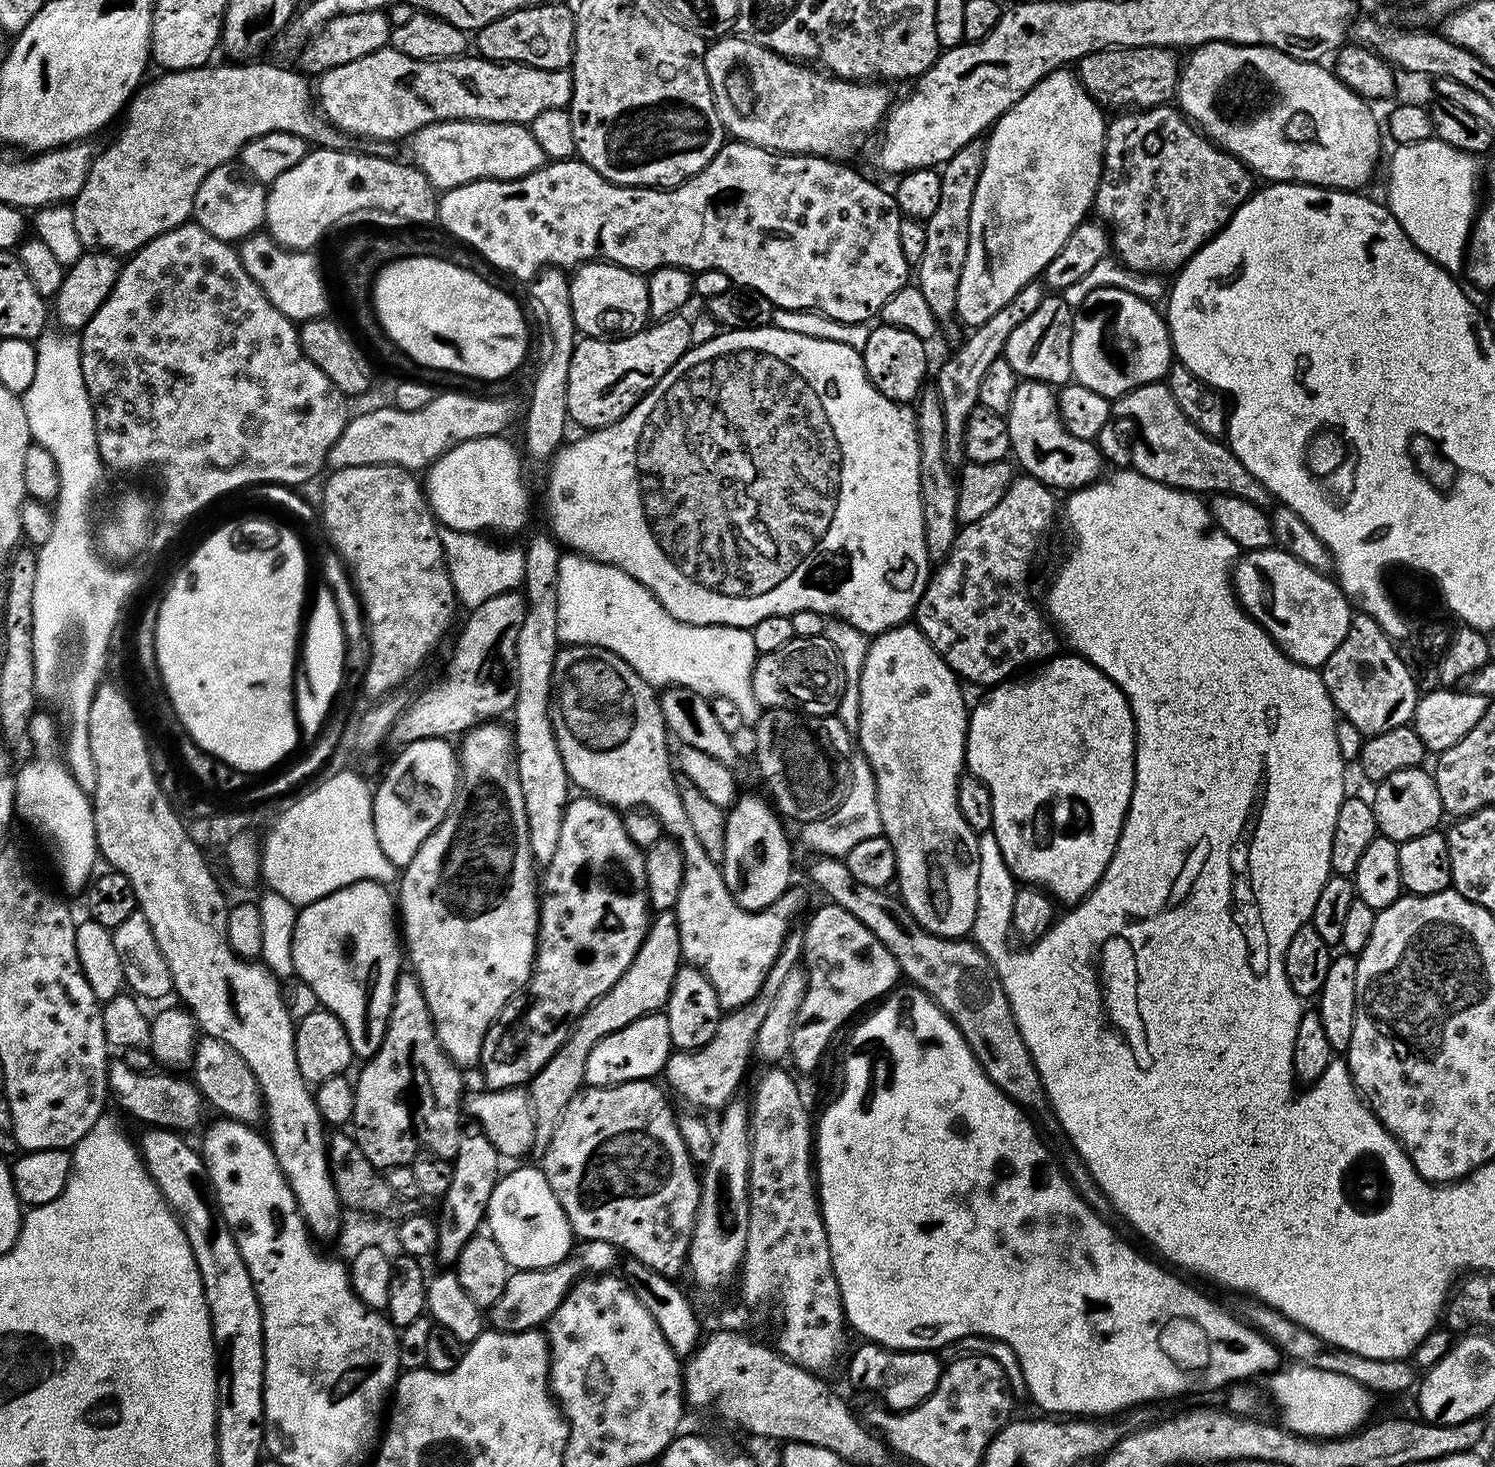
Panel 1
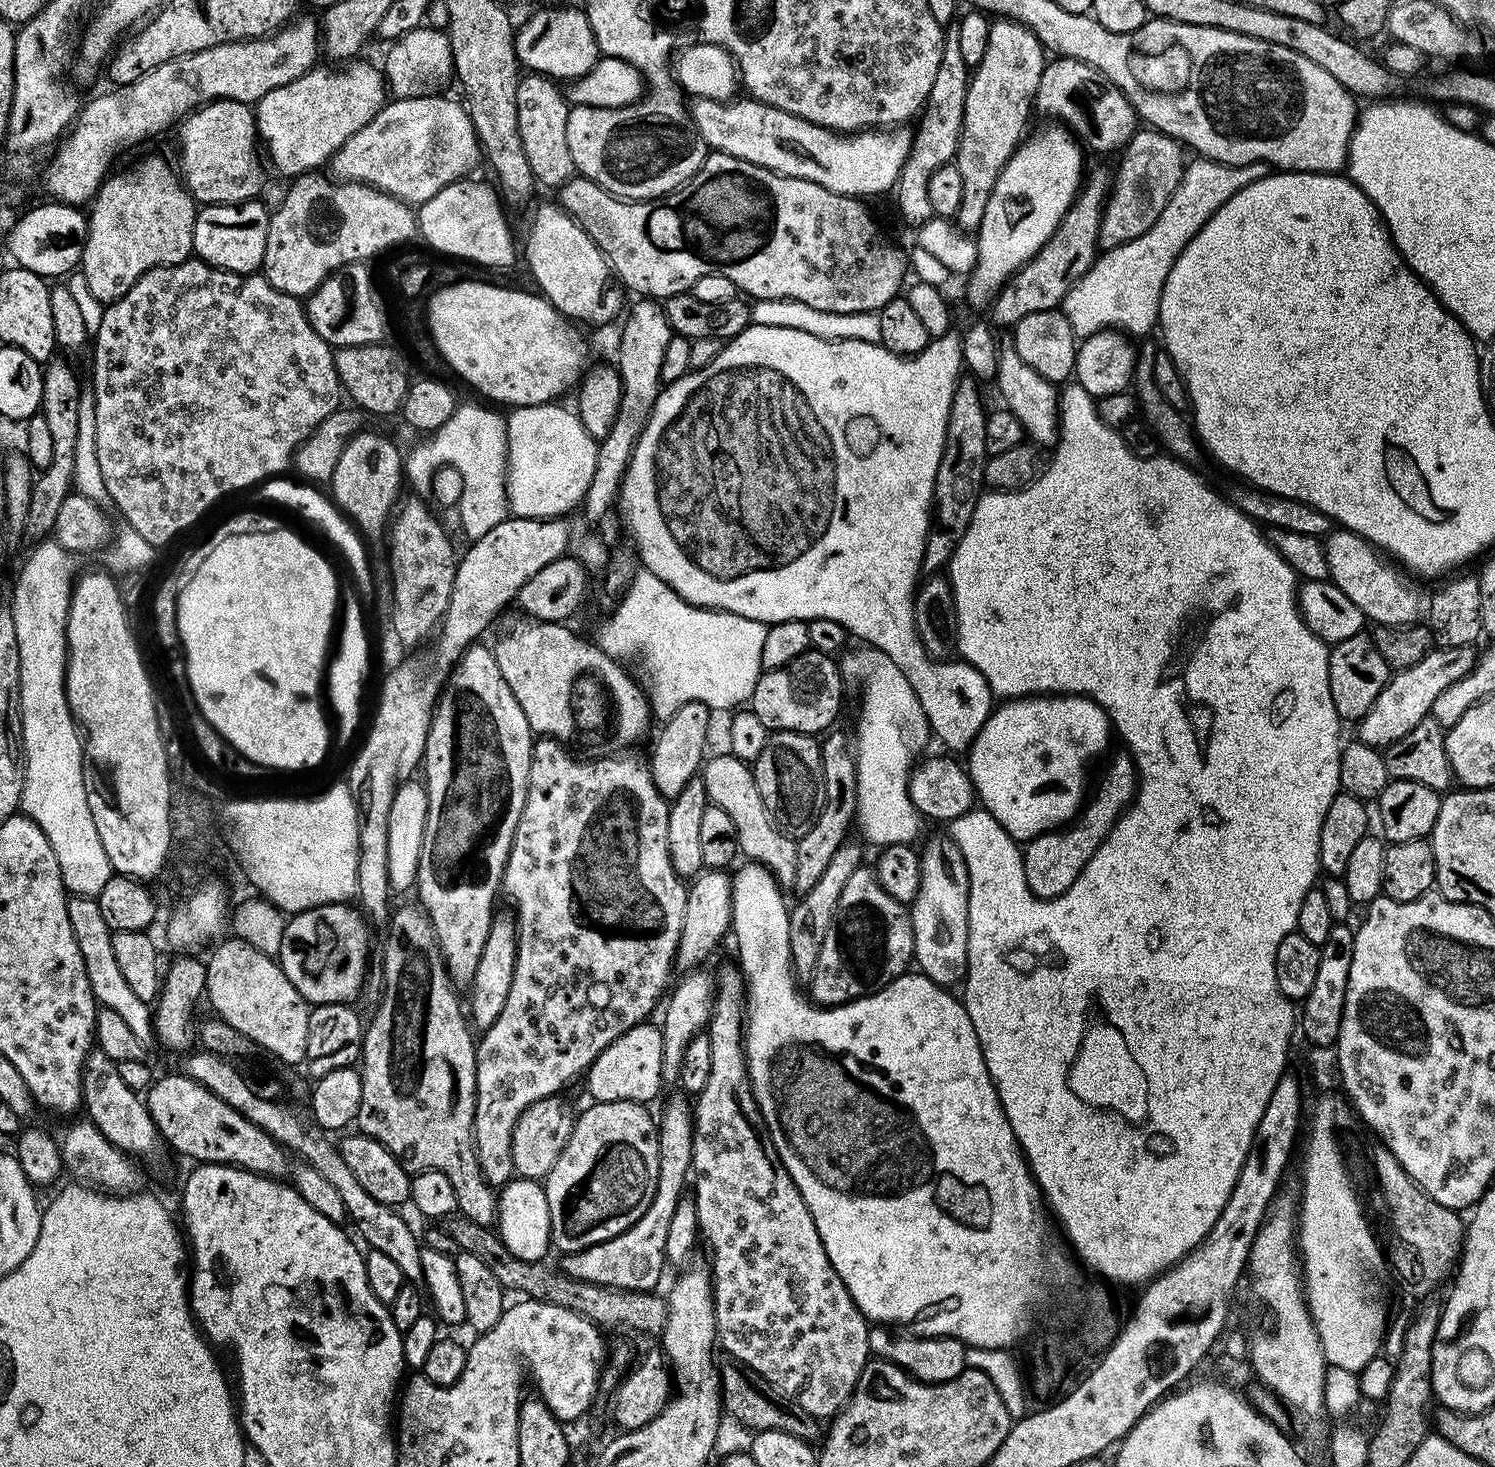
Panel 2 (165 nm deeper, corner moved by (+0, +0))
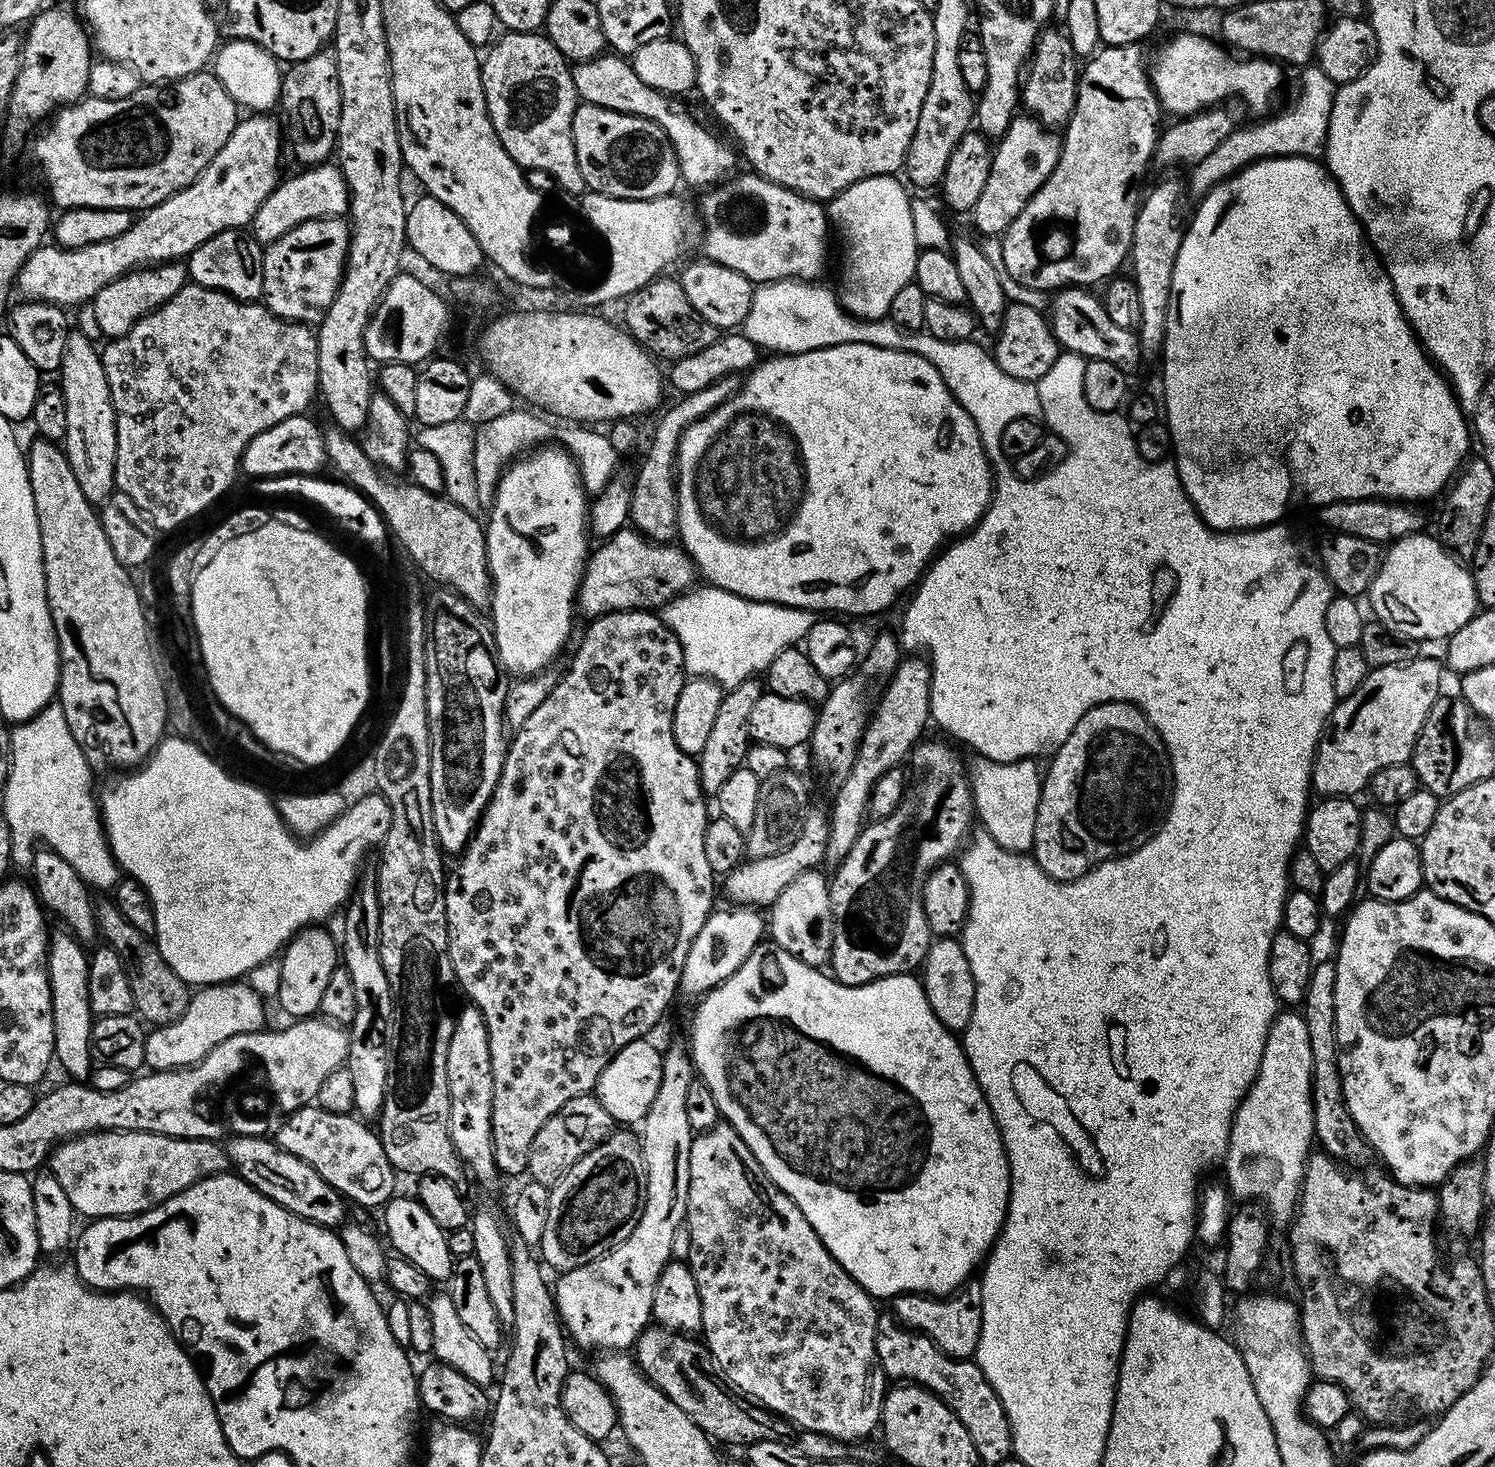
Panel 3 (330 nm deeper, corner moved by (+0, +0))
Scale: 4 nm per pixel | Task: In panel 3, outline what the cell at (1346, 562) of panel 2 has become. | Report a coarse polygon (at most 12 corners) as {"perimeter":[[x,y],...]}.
{"perimeter":[[1435,535],[1391,541],[1366,593],[1375,623],[1447,641],[1478,611]]}

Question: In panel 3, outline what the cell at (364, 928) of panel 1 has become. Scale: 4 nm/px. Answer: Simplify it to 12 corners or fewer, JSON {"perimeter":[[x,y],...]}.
{"perimeter":[[324,926],[301,928],[279,957],[288,1018],[320,1011],[338,966]]}

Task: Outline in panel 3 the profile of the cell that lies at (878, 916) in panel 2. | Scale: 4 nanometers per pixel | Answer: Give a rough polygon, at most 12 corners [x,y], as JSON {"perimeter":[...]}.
{"perimeter":[[917,743],[900,806],[830,876],[830,972],[915,973],[920,890],[974,824],[965,761]]}

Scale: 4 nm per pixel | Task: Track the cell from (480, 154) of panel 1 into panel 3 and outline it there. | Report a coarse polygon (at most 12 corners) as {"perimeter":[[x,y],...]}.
{"perimeter":[[335,163],[281,179],[250,225],[261,246],[302,222],[343,217],[348,183]]}

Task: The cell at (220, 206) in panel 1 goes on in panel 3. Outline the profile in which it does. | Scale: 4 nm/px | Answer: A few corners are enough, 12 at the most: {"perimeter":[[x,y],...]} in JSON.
{"perimeter":[[231,228],[186,257],[191,283],[263,297],[264,248]]}

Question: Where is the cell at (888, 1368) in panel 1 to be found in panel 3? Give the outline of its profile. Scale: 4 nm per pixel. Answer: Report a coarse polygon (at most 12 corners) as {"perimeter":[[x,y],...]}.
{"perimeter":[[980,1289],[891,1297],[891,1315],[956,1360],[975,1357]]}

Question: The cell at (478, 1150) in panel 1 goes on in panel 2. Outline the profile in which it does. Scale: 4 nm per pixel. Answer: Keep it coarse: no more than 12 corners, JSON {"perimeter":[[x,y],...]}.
{"perimeter":[[535,741],[480,1169],[658,1008],[688,890],[628,754]]}

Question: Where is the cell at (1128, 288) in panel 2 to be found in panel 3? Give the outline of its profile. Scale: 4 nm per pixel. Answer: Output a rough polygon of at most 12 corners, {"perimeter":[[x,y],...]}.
{"perimeter":[[1305,67],[1285,112],[1237,127],[1186,179],[1202,198],[1275,156],[1323,157],[1337,85]]}

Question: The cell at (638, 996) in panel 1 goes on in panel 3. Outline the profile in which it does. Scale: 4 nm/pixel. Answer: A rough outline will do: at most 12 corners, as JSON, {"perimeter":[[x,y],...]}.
{"perimeter":[[809,811],[784,852],[723,877],[736,906],[770,906],[824,864],[828,817]]}

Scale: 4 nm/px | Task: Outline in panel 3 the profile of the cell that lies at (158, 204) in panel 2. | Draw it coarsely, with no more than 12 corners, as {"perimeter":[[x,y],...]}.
{"perimeter":[[180,262],[141,266],[98,290],[92,320],[121,336],[189,283]]}

